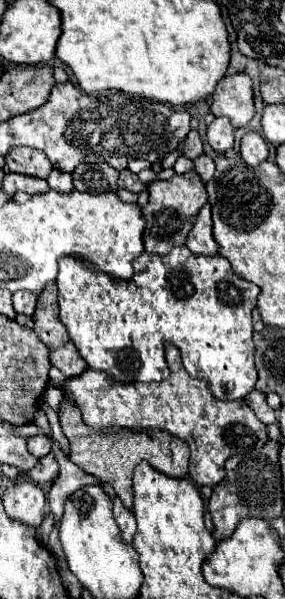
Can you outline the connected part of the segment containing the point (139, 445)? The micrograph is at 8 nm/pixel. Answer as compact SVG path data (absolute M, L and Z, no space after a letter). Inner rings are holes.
M64 400L60 406L60 424L62 430L66 434L66 438L70 440L70 460L80 466L84 472L108 482L118 498L122 500L122 504L132 510L132 472L134 468L146 460L154 470L164 472L166 476L174 476L174 478L184 478L188 474L188 446L184 440L174 438L172 434L164 432L164 430L152 430L152 432L98 432L92 430L84 424L82 414L78 410L76 404L72 404L70 400Z

